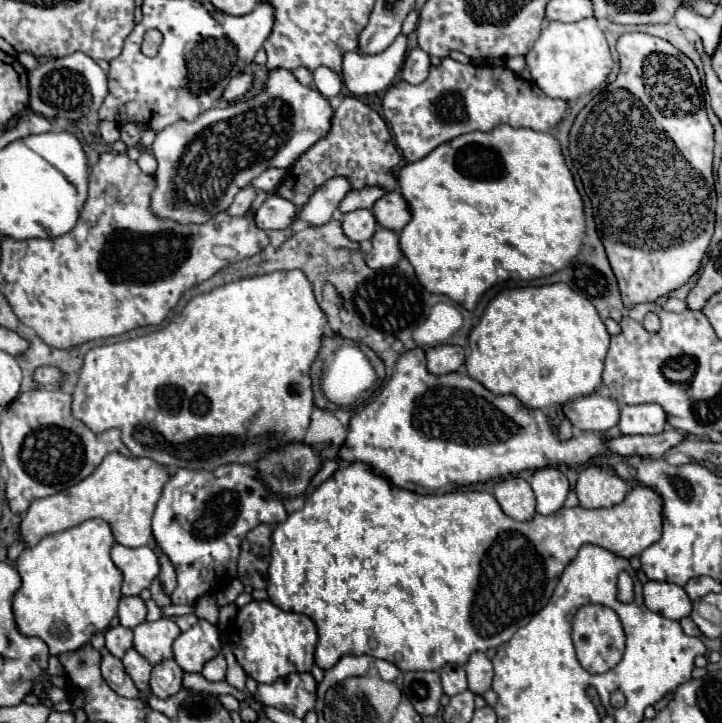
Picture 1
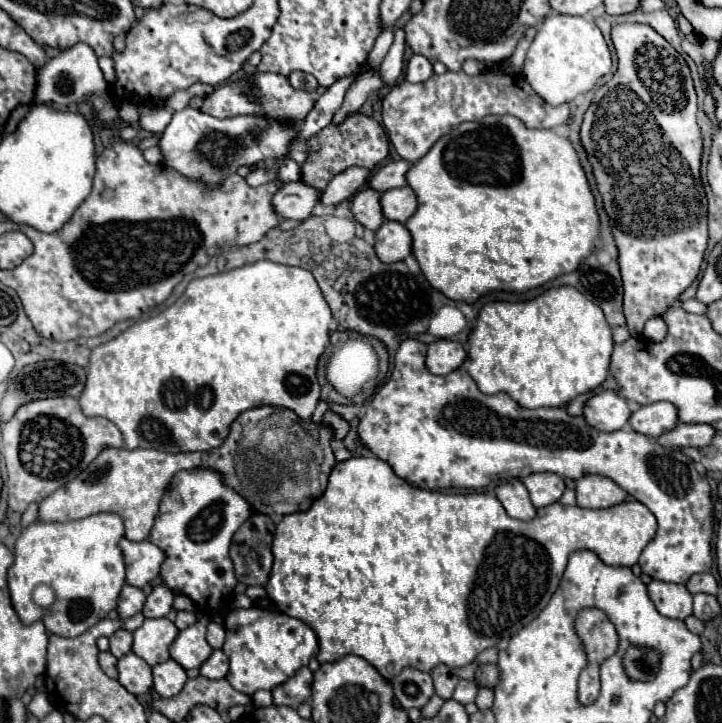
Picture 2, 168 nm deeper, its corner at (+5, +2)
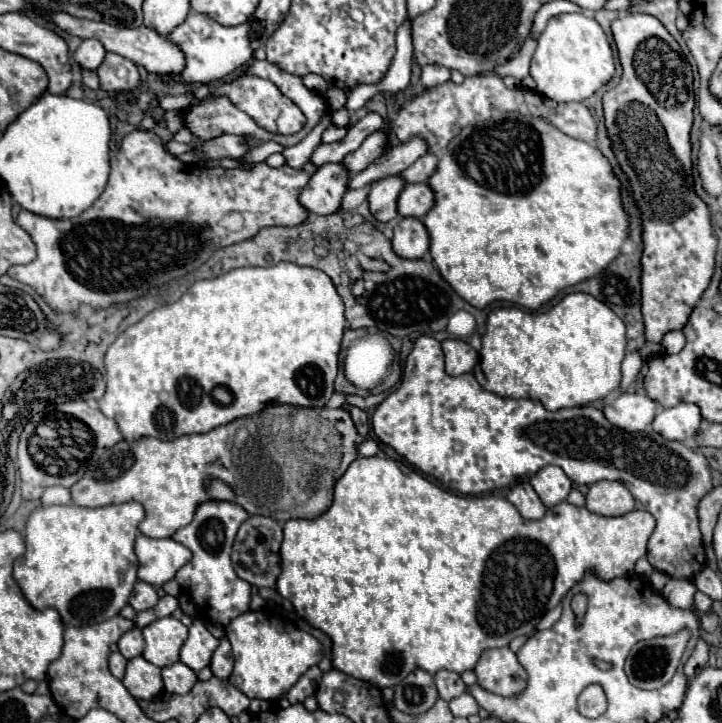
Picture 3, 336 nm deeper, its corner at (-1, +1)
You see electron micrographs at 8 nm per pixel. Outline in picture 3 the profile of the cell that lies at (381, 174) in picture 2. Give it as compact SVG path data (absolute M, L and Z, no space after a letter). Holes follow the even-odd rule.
M426 153L426 157L420 157L418 161L414 161L414 165L410 165L408 169L404 169L400 173L400 177L406 183L426 183L428 177L434 173L436 163L438 163L438 159L434 155Z

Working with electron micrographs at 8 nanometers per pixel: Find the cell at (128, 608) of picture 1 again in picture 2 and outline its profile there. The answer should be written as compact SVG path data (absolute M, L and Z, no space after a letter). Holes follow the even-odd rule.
M124 584L120 600L118 600L118 614L120 618L130 618L134 614L138 614L144 608L146 602L146 594L130 584Z

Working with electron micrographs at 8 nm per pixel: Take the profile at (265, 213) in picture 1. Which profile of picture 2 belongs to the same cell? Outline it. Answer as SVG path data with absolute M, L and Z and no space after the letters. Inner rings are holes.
M302 180L284 184L280 192L272 198L272 206L282 218L292 218L292 220L306 220L314 206L320 202L320 190L304 184Z

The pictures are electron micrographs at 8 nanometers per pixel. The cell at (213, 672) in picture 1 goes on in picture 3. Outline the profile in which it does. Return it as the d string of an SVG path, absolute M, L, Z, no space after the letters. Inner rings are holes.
M251 610L228 623L226 637L220 639L220 645L212 655L210 669L218 679L230 677L230 683L250 699L280 699L298 681L298 677L306 673L306 669L318 665L322 655L324 647L314 635L290 627L289 623L284 624L284 620L270 610Z

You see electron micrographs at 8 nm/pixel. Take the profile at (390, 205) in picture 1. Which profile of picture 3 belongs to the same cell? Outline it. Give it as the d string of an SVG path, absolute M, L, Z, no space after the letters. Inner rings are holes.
M410 183L398 197L398 215L422 219L434 205L434 193L426 183Z

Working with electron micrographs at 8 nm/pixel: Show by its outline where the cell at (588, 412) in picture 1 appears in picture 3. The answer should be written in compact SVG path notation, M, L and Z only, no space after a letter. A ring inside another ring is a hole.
M622 393L612 405L606 405L604 417L626 431L644 431L654 415L658 405L648 399L644 393Z

